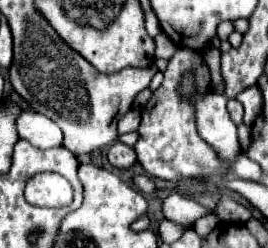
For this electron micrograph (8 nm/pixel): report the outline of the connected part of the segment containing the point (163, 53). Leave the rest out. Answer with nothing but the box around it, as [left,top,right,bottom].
[154,33,176,61]

